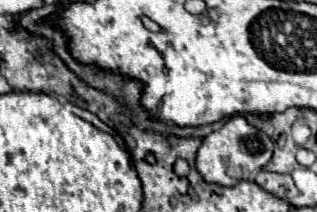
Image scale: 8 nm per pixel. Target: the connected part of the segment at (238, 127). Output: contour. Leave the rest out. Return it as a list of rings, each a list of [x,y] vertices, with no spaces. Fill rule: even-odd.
[[[234,116],[220,130],[208,134],[202,140],[202,146],[196,152],[196,170],[204,182],[234,186],[240,180],[244,180],[250,172],[264,168],[272,158],[272,150],[274,142],[266,134],[248,124],[242,116]]]

